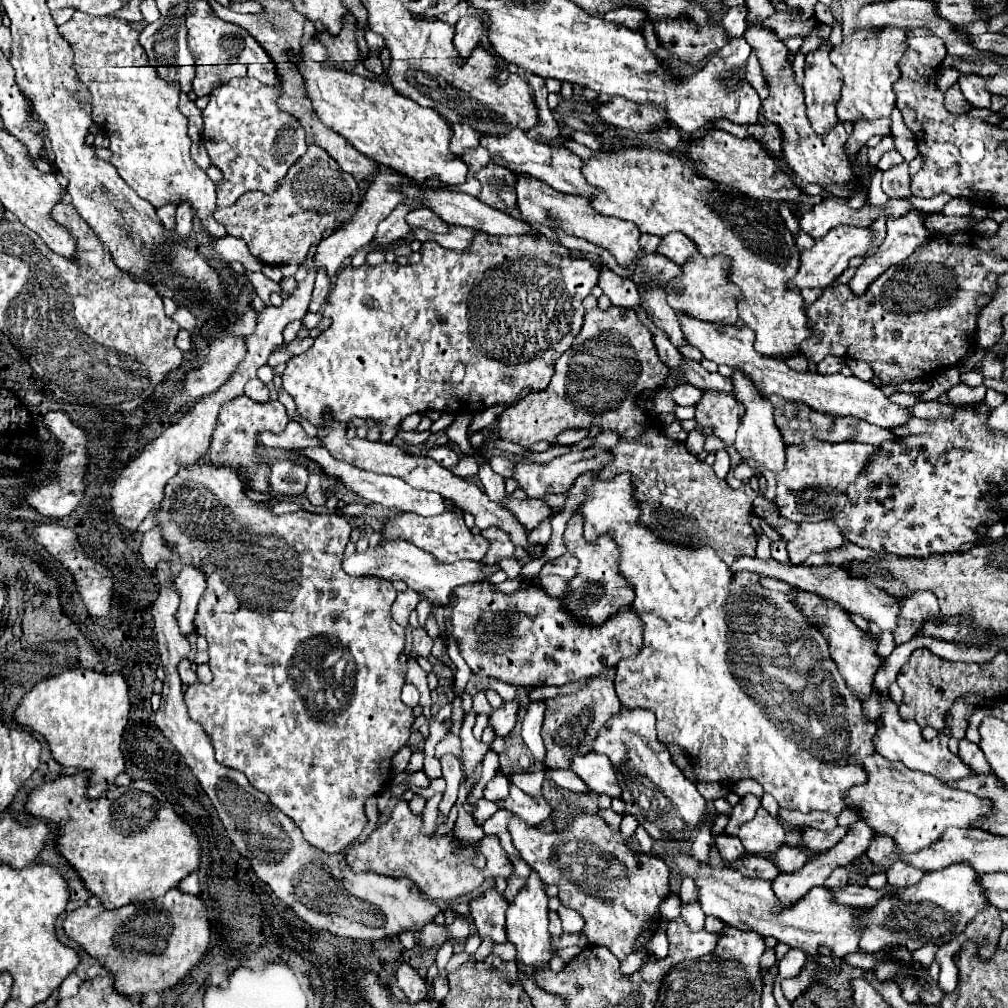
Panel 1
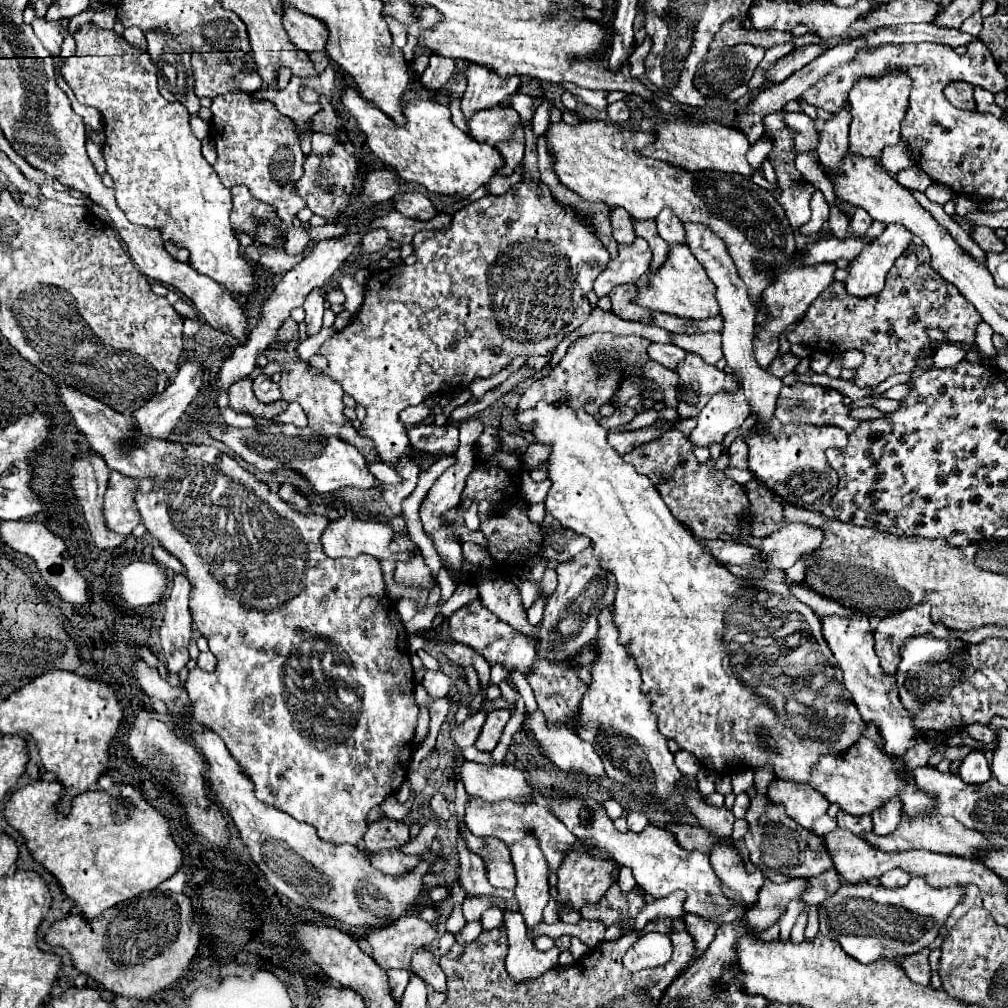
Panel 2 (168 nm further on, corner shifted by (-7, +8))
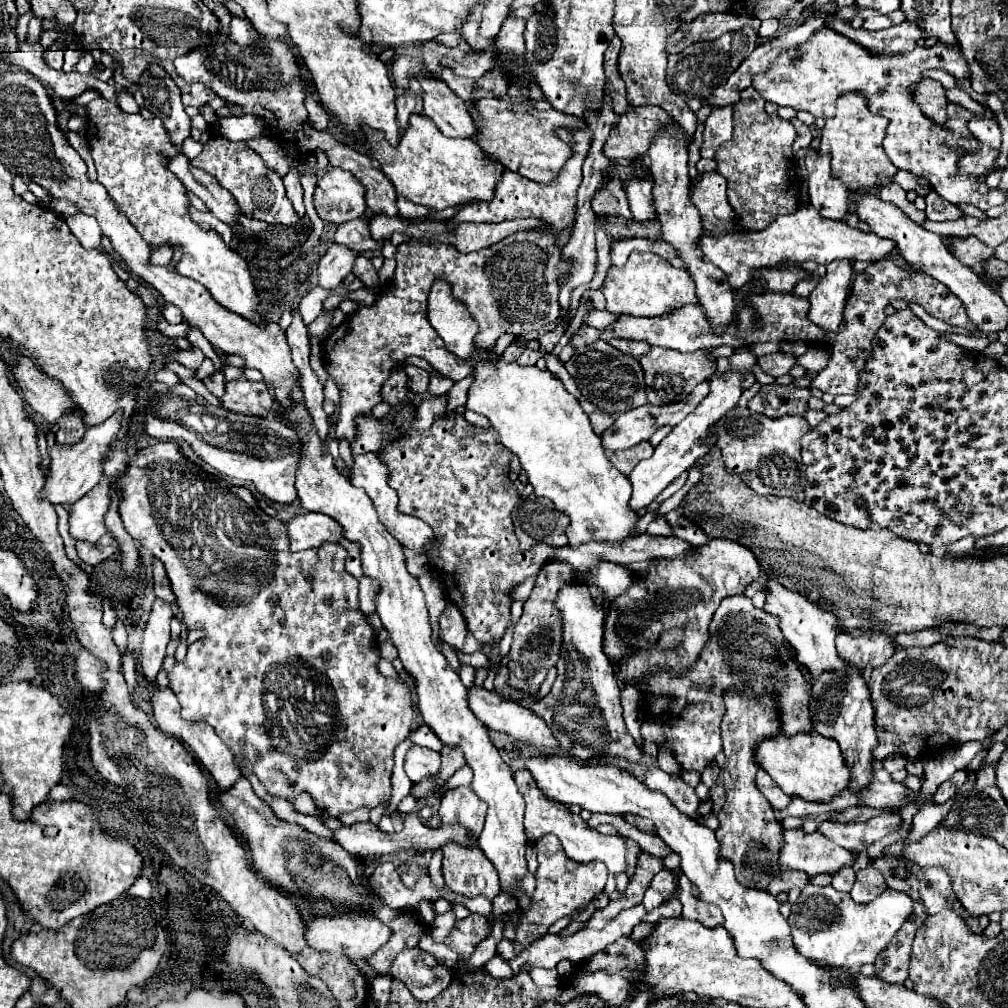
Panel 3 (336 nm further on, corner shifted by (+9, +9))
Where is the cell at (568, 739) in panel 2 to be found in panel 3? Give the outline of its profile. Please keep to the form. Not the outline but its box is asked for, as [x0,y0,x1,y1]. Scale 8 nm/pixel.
[468,686,560,754]

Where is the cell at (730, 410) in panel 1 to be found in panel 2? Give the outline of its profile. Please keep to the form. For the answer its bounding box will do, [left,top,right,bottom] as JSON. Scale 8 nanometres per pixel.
[676,353,736,418]

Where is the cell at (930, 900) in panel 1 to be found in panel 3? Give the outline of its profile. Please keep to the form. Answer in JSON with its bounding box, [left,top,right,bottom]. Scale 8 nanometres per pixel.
[788,886,914,972]

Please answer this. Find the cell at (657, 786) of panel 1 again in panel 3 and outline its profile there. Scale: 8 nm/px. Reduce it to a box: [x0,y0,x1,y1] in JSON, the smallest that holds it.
[532,574,644,762]

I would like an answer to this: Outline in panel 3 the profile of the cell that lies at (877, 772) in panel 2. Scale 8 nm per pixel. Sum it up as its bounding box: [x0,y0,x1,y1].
[756,732,852,802]

